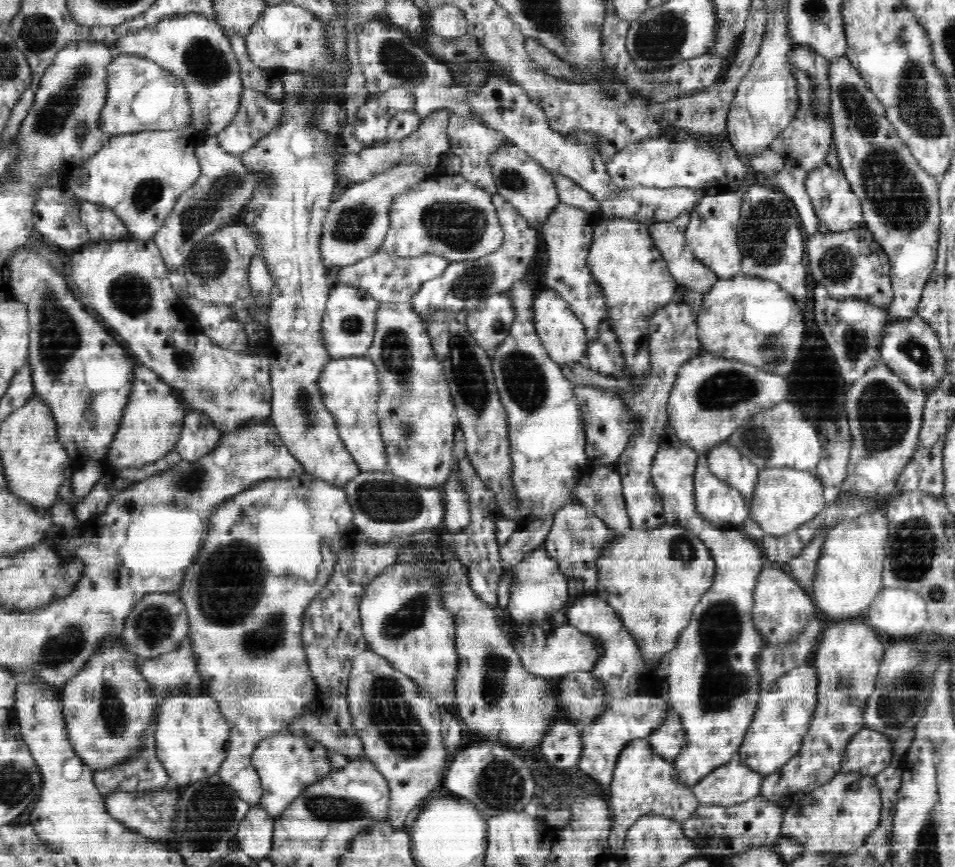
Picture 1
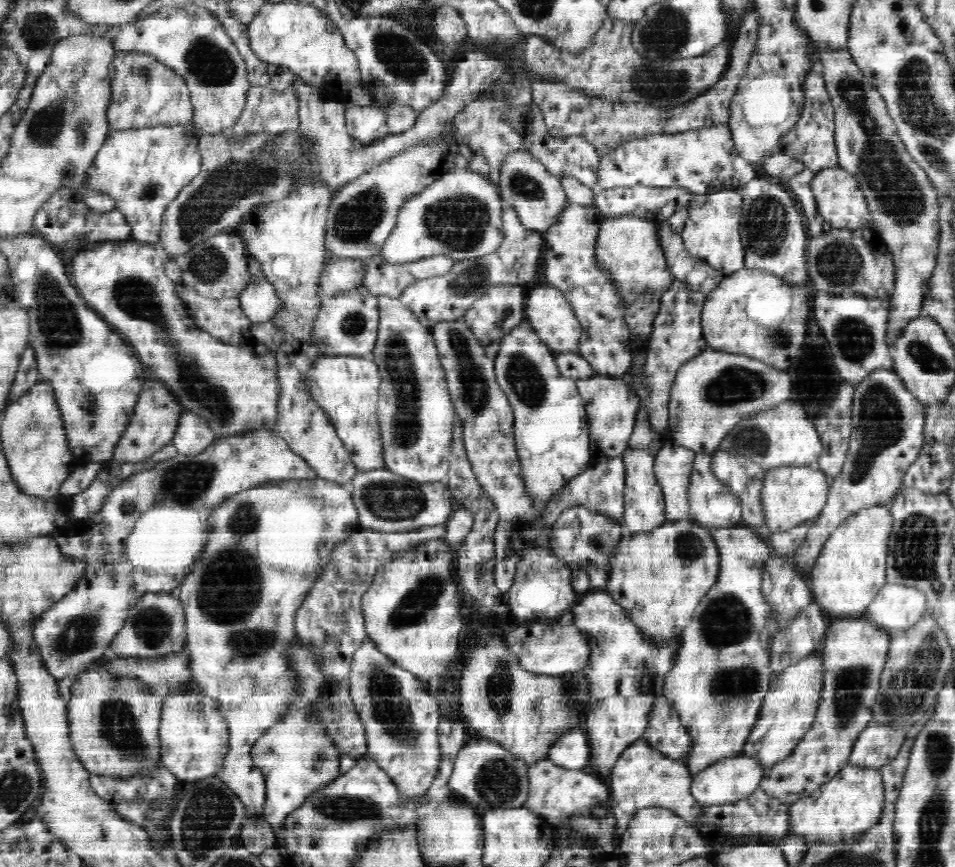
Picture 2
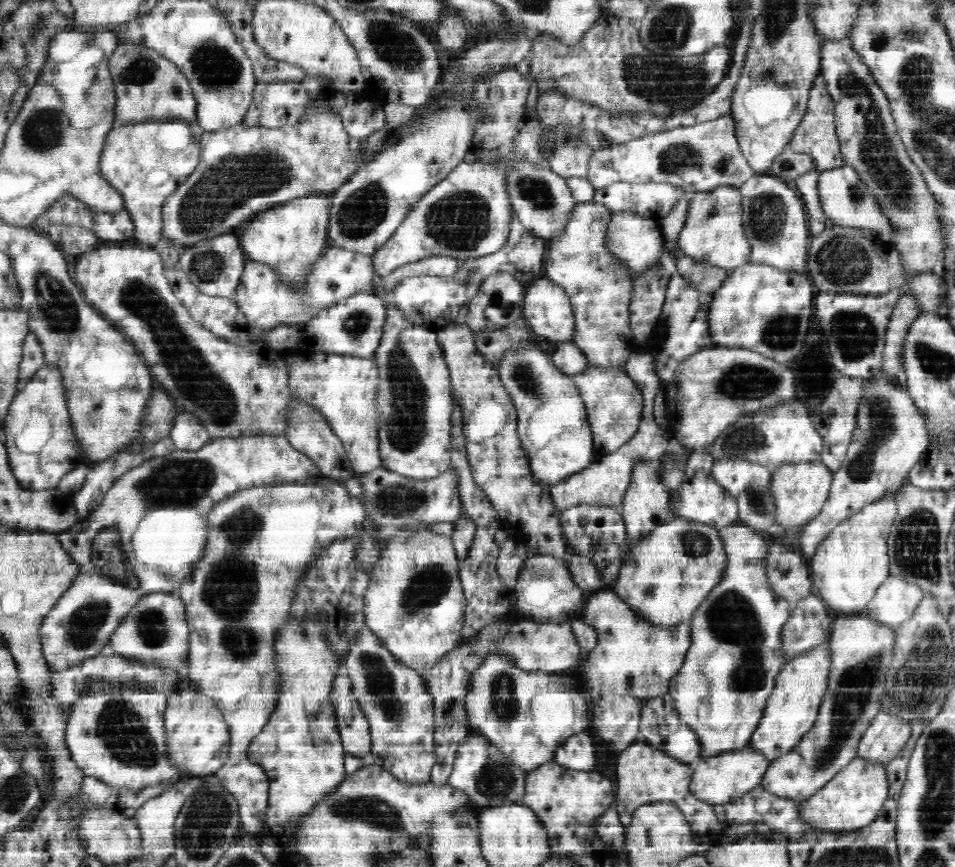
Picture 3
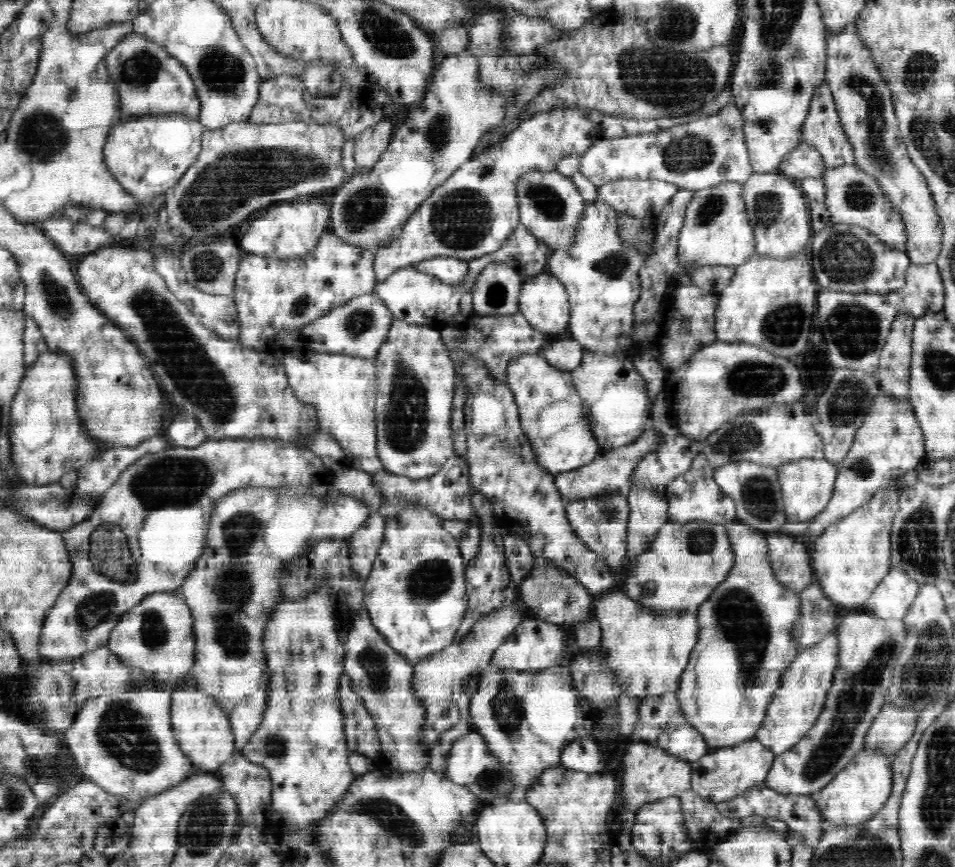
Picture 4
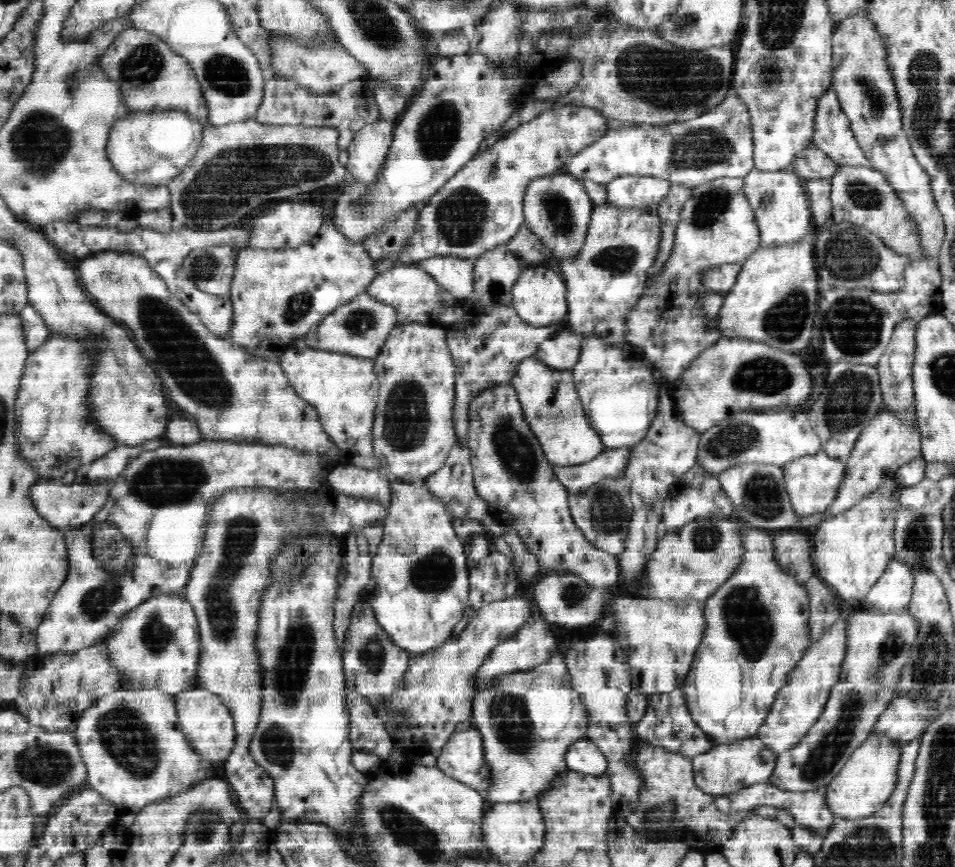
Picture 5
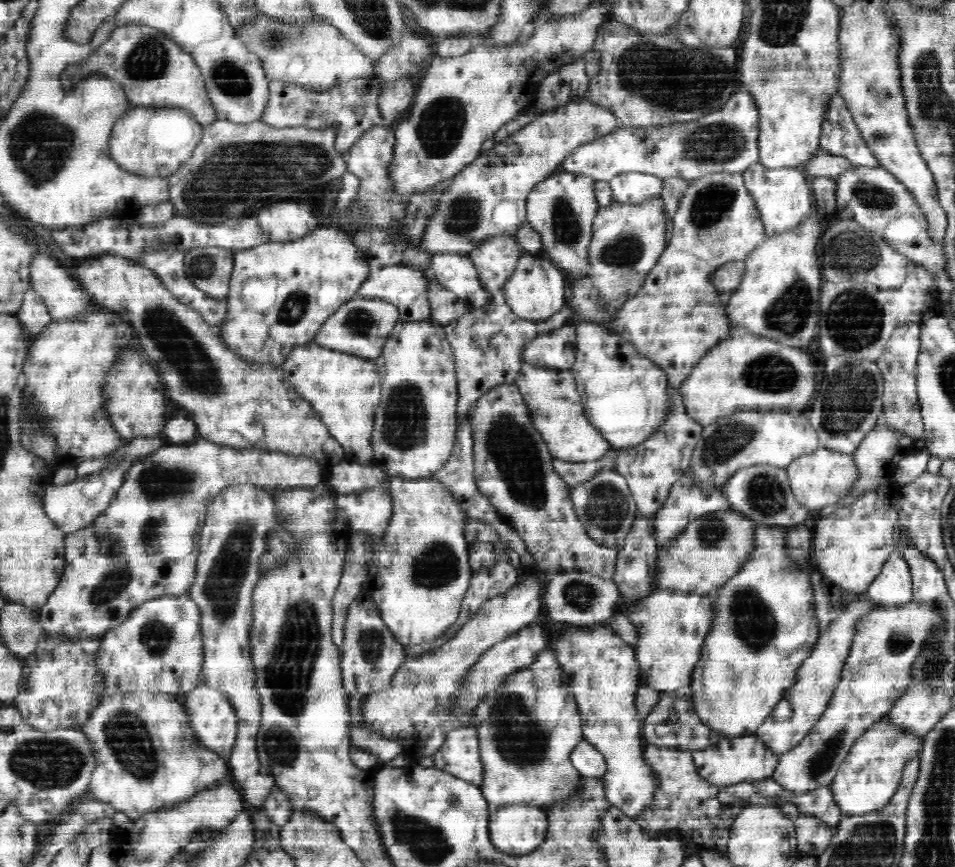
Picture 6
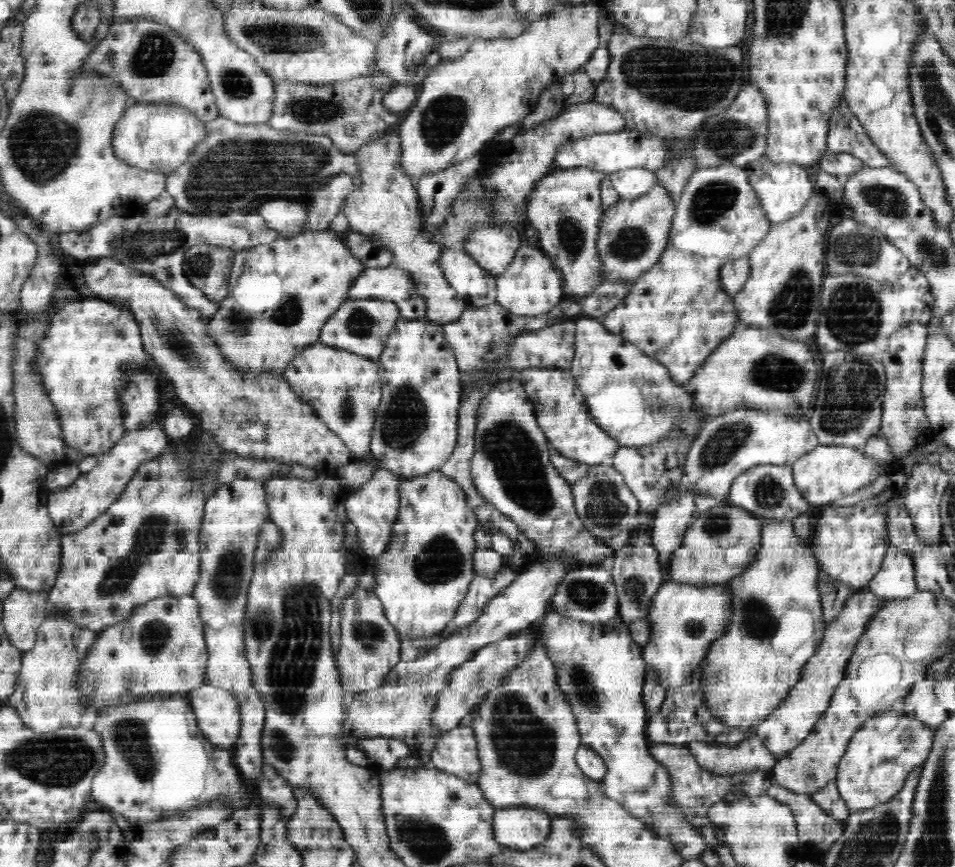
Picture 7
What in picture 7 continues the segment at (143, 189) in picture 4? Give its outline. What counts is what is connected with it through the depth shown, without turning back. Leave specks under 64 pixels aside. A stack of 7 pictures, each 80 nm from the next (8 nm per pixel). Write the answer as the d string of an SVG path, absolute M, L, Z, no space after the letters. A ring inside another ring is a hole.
M137 102L126 108L113 130L112 148L119 160L128 166L168 175L184 164L207 130L191 110L176 104Z

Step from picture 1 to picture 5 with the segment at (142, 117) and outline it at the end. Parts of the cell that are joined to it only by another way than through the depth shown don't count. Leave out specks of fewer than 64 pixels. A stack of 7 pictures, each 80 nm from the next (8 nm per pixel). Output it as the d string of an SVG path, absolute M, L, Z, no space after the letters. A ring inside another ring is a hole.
M129 27L97 58L97 66L120 85L127 112L182 110L207 126L207 103L195 71L163 39L141 28Z

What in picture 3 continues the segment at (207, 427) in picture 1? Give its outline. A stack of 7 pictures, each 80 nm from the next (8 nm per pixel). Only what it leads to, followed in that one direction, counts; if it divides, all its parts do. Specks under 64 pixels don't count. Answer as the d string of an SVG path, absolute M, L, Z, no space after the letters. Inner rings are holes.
M186 412L175 418L170 428L170 438L174 441L175 449L182 451L200 450L212 439L199 418Z

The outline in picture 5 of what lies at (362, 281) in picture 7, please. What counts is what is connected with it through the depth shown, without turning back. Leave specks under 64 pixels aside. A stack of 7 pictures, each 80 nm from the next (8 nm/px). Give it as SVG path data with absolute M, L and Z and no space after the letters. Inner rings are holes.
M419 264L396 265L384 274L377 274L370 282L368 295L396 308L400 323L420 322L428 325L441 325L441 314L445 310L444 302L455 303L458 300L450 291L443 289L436 279Z

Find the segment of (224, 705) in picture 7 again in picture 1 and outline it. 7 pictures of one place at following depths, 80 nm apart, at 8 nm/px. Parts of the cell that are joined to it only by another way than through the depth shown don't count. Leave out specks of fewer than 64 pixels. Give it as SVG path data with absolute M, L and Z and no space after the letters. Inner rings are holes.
M206 693L203 696L170 695L158 704L156 711L157 717L154 724L155 755L170 775L171 789L184 788L187 785L192 785L193 782L217 774L224 759L228 756L231 731L214 698Z

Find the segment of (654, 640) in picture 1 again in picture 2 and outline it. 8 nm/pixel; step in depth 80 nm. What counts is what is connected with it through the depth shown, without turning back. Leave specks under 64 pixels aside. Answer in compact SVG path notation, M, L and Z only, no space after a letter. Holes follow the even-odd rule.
M688 519L666 520L650 532L623 536L611 552L609 565L608 580L600 590L606 591L623 606L628 617L642 629L646 637L652 637L654 641L662 638L671 643L671 640L686 628L699 602L718 581L719 549L714 537L704 526Z

